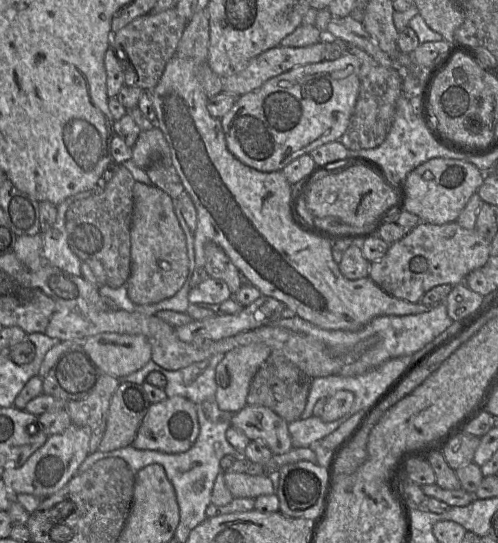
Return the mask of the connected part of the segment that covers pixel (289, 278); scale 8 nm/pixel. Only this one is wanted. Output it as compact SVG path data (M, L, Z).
M175 55L166 64L163 74L160 77L156 86L151 91L146 92L150 97L152 106L156 114L156 125L154 127L160 129L163 133L169 147L169 155L172 165L174 166L183 184L184 191L191 198L197 212L197 225L196 229L193 231L194 257L197 268L203 268L205 270L205 245L208 242L213 242L224 250L232 263L237 267L239 272L244 275L244 277L246 278L246 282L252 284L257 289L259 289L262 295L270 296L277 299L278 301L285 304L285 306L287 307L287 311L292 311L304 320L307 320L312 324L326 330L358 331L378 316L413 315L427 312L431 308L423 305L420 302L412 303L391 296L383 289L381 289L371 278L369 278L369 276L357 280L350 280L341 273L338 264L334 261L332 256L333 249L331 241L335 240L306 228L300 222L297 214L297 206L293 205L292 185L288 182L282 172L260 172L241 163L228 150L221 121L215 117L212 117L208 112L207 104L209 99L200 82L199 68L192 59L181 58Z

